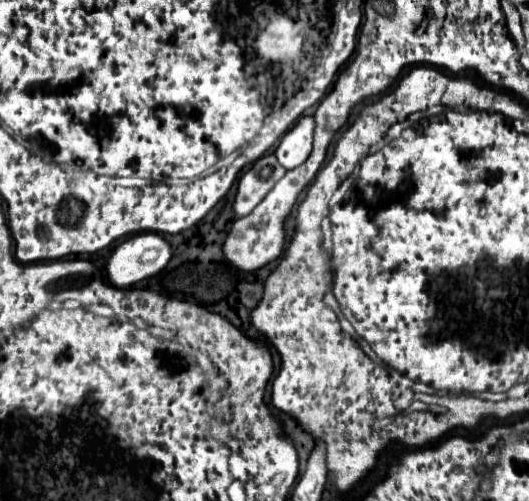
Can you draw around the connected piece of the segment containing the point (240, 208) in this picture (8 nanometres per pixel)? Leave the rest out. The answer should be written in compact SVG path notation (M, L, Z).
M267 153L259 161L255 161L253 167L239 181L239 189L233 205L235 217L247 215L275 187L275 183L285 173L287 173L285 167L281 167L281 163L273 153Z

